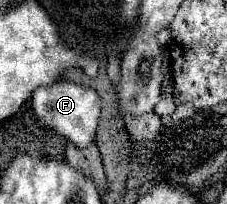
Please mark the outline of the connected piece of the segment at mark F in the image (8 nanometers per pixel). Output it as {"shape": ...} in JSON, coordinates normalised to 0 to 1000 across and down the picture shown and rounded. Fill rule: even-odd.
{"shape":[[[247,402],[229,422],[176,422],[141,471],[141,539],[176,598],[229,627],[247,657],[291,676],[344,725],[379,725],[423,676],[441,598],[441,471],[414,431],[379,431],[326,402]]]}

